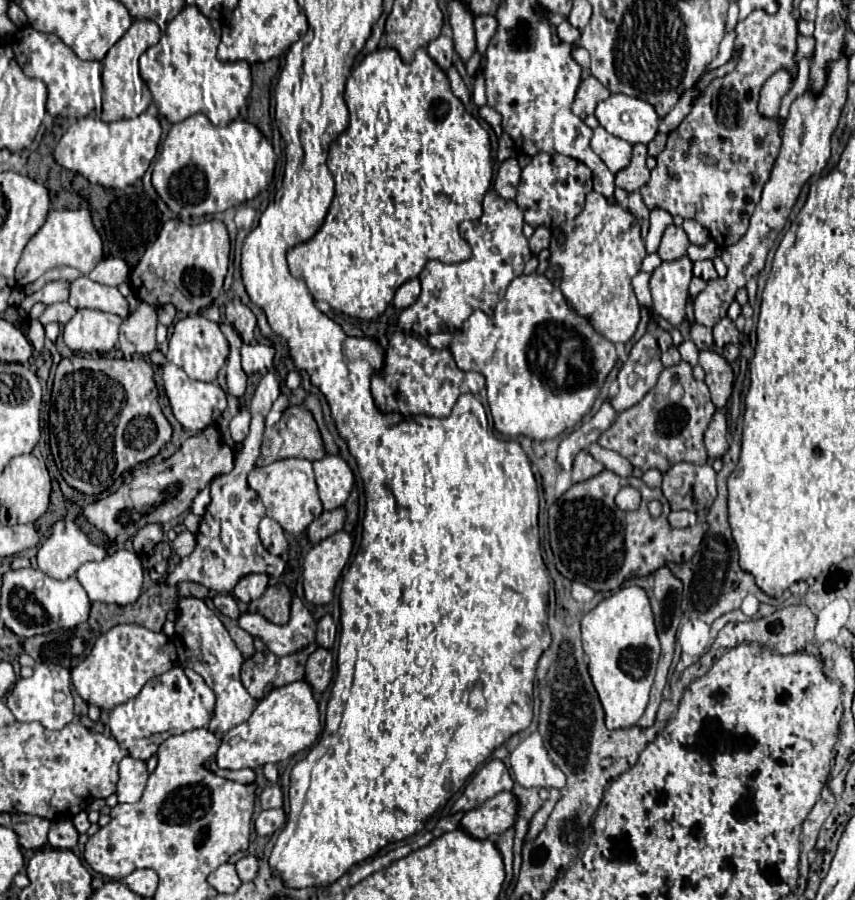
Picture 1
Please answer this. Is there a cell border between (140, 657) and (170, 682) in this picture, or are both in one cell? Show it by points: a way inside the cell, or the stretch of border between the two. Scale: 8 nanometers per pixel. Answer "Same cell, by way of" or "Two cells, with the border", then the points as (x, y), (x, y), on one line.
Two cells, with the border (108, 713), (116, 708), (116, 706), (120, 706), (120, 704), (135, 698), (148, 680), (165, 674), (179, 663)

